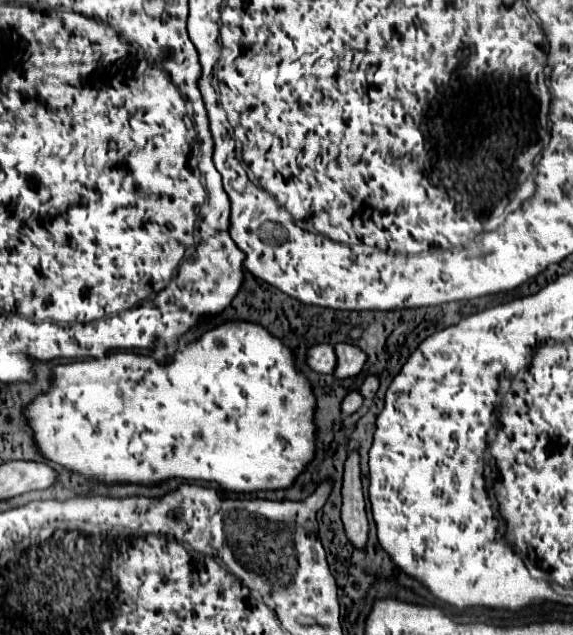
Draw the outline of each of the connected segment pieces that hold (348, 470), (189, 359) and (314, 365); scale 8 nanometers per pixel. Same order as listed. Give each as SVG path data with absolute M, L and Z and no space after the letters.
M351 453L345 463L345 477L343 477L343 509L341 519L345 525L345 533L351 543L359 549L367 543L369 523L365 517L365 501L361 491L361 475L359 475L359 455Z
M223 323L213 331L203 333L197 343L181 345L173 353L173 361L163 361L163 357L149 353L149 355L135 355L135 353L111 353L105 359L93 361L77 361L69 365L57 365L53 369L53 385L47 395L39 395L27 409L25 417L35 431L35 443L43 457L81 473L85 479L97 479L101 483L141 483L153 485L165 479L203 479L203 481L217 481L225 491L239 491L251 493L261 489L285 489L289 487L299 473L303 473L305 465L311 461L315 453L315 395L311 391L309 381L295 369L293 365L293 351L283 347L283 343L269 335L263 327L255 323Z
M329 343L313 345L307 351L305 363L315 371L315 373L331 373L335 367L335 357L333 357L333 347Z

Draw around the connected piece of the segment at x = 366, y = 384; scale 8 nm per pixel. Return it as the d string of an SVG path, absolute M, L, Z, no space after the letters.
M373 375L373 377L367 377L367 379L363 381L363 385L359 387L359 393L361 393L363 401L367 401L367 399L373 399L373 395L377 393L377 387L379 387L379 381L377 381L377 377L375 377L375 375Z

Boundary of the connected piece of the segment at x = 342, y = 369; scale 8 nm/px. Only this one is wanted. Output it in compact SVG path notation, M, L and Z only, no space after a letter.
M337 343L335 345L335 355L337 355L337 367L333 371L333 375L337 379L347 379L347 377L355 377L363 363L365 363L365 353L353 345L347 343Z

